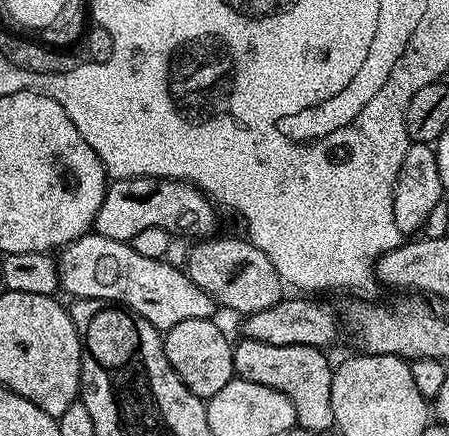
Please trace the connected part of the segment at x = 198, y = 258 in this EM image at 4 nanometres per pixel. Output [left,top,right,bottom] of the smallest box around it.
[187,235,283,315]

